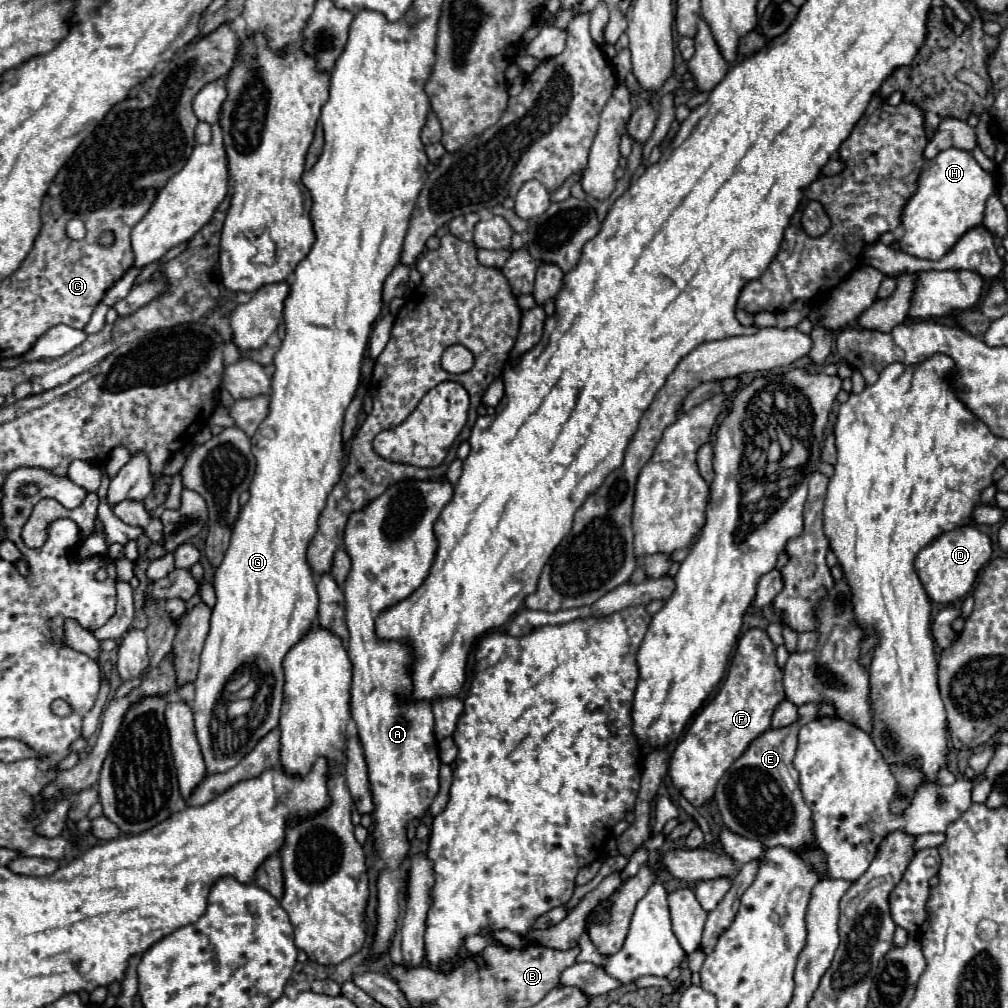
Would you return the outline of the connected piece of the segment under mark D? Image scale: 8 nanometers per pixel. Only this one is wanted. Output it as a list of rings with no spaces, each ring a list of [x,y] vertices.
[[[966,525],[940,535],[934,543],[924,547],[916,557],[916,573],[932,601],[950,605],[962,599],[972,589],[978,569],[982,569],[990,561],[990,557],[992,557],[992,545],[988,535],[972,525]]]

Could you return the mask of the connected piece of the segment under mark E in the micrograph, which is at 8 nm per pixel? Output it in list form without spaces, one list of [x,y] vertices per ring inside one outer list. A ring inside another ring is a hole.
[[[806,703],[798,709],[798,721],[784,729],[768,729],[740,755],[724,773],[716,787],[716,807],[724,825],[748,839],[758,839],[766,849],[784,845],[788,849],[802,849],[814,839],[812,813],[804,803],[798,785],[798,771],[792,765],[798,729],[818,717],[818,703]]]

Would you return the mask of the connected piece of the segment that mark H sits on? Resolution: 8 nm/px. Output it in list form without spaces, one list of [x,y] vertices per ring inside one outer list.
[[[956,147],[940,151],[926,163],[918,179],[918,189],[904,207],[904,235],[898,241],[900,249],[920,259],[936,261],[944,257],[966,231],[982,225],[984,205],[986,199],[994,193],[994,185],[994,177],[978,165],[970,151]]]

